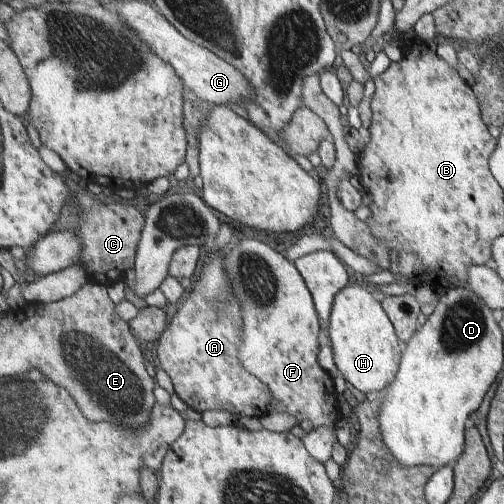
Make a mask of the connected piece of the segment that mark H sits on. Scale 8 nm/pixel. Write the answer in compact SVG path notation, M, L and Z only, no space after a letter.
M363 286L345 287L335 299L326 325L329 332L327 342L339 373L364 394L382 394L399 370L402 353L397 346L394 325L383 310L380 297Z

